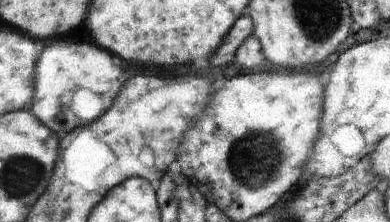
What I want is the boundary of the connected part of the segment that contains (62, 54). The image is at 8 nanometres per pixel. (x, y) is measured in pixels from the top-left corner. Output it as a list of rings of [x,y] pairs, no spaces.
[[[38,41],[38,44],[42,46],[42,54],[38,58],[35,70],[34,78],[34,100],[32,105],[28,108],[28,111],[39,119],[40,123],[46,124],[48,128],[55,132],[56,135],[62,137],[71,133],[75,129],[83,128],[84,126],[90,126],[96,120],[103,117],[120,94],[120,90],[128,78],[134,72],[134,66],[122,62],[118,56],[110,54],[110,52],[103,50],[92,41],[80,42],[80,44],[74,44],[72,42],[58,42],[46,46],[44,48],[44,42]]]

